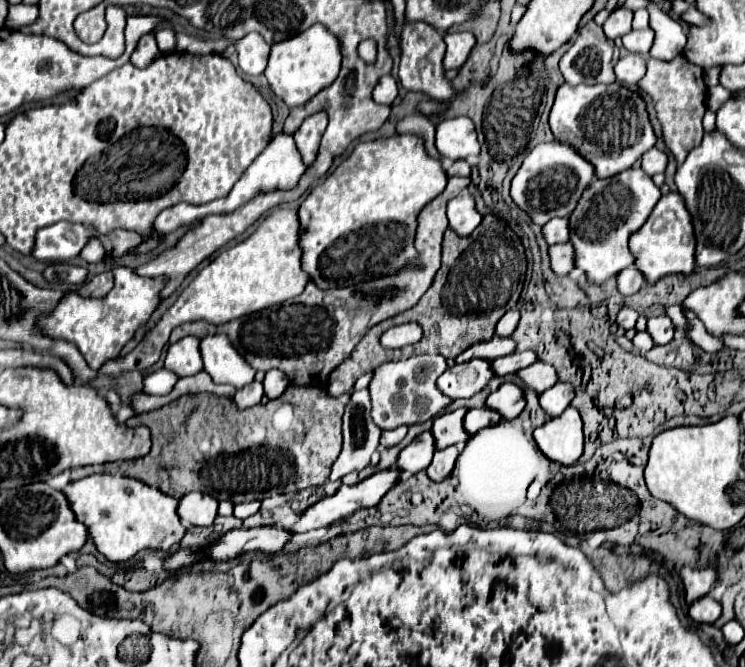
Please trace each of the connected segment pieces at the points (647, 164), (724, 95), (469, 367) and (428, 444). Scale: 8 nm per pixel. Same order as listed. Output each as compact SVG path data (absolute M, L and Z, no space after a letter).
M651 148L651 150L643 156L641 164L643 164L643 170L645 170L649 176L655 176L655 174L659 174L659 172L665 172L665 168L667 168L667 154L661 152L661 150L657 150L657 148Z
M715 86L715 88L711 88L711 90L709 90L707 104L709 104L709 108L711 108L713 112L717 112L719 104L723 104L727 98L729 98L729 90L725 90L723 86Z
M473 358L465 364L455 364L443 372L437 386L449 398L471 398L481 392L493 378L491 360Z
M423 432L407 448L401 450L397 458L397 468L417 474L419 470L427 468L427 464L433 458L433 452L435 452L435 438L431 432Z

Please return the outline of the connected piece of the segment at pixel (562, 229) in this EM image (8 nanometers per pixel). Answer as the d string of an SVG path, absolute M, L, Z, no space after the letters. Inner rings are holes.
M553 218L543 226L543 234L547 244L569 242L569 220L567 218Z

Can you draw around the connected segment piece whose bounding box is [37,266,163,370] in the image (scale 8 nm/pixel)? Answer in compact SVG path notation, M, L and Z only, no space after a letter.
M117 266L113 268L113 274L115 286L107 296L81 298L75 292L69 292L51 314L41 316L41 320L37 322L37 328L43 334L77 344L85 362L93 370L99 370L107 360L119 358L121 348L133 338L135 330L145 324L151 312L159 306L159 290L163 288L161 278L141 278L131 268Z

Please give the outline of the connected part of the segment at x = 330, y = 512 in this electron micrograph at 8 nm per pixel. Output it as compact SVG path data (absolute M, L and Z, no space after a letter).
M387 468L387 470L375 472L373 476L365 478L363 482L357 482L357 484L353 484L353 486L341 484L341 488L337 490L337 494L333 494L333 496L329 496L329 498L323 498L323 500L319 500L317 504L313 504L309 510L305 510L303 516L301 516L301 520L299 520L295 526L291 526L289 530L291 530L293 534L309 532L309 530L315 530L315 528L333 524L333 522L341 520L343 516L353 514L357 508L371 508L371 506L377 506L379 500L397 484L397 480L399 480L399 470L397 470L397 468Z

